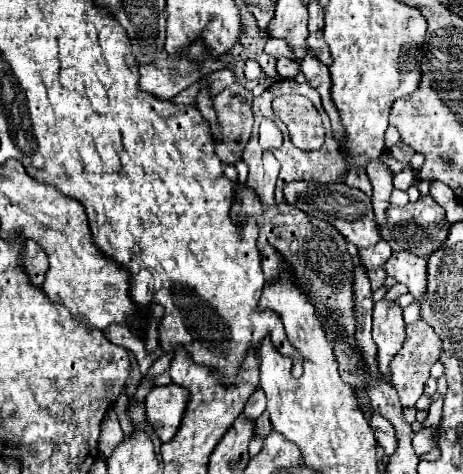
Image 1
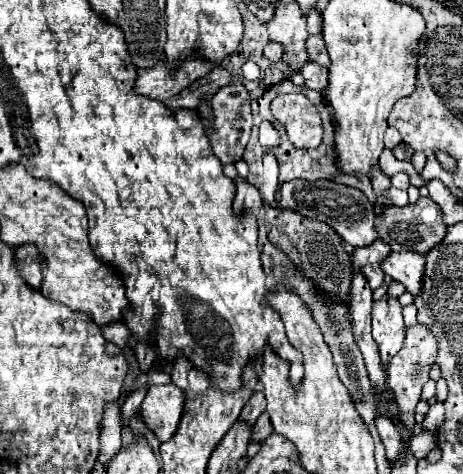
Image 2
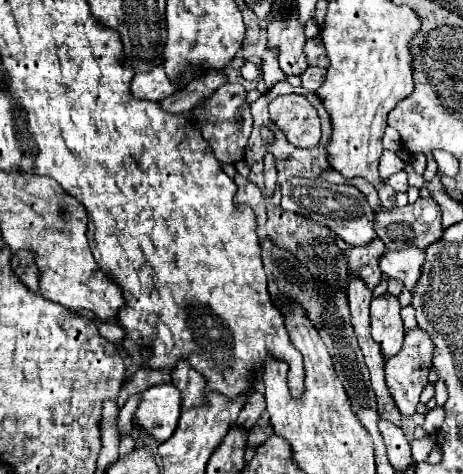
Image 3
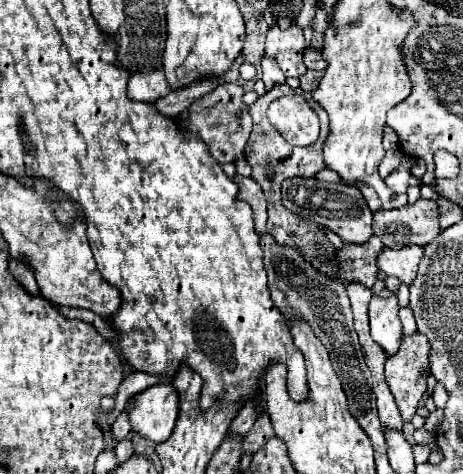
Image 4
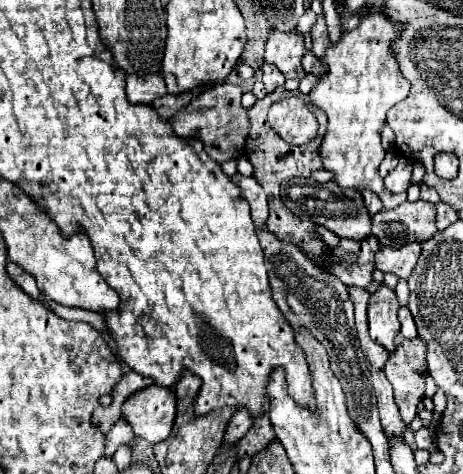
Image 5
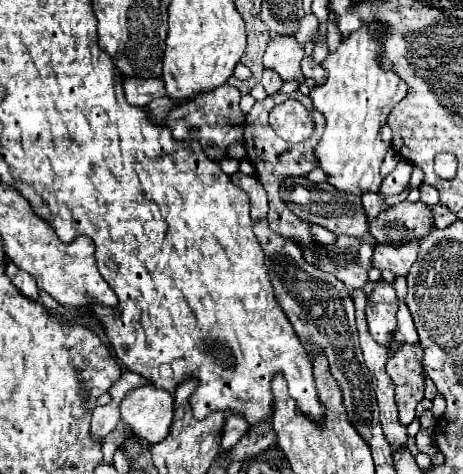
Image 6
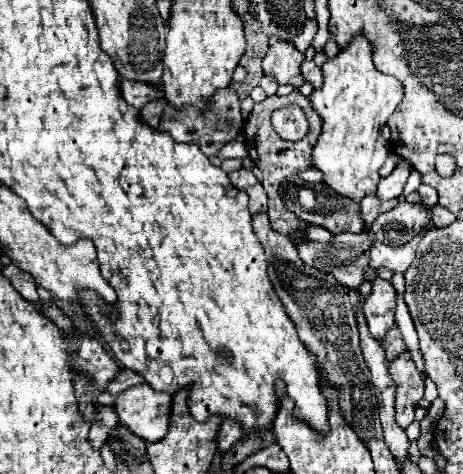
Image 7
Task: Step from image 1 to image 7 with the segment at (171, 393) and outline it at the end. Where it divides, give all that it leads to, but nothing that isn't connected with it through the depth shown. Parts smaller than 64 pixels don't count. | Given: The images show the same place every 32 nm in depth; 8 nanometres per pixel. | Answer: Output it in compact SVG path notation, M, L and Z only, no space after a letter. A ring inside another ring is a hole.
M136 384L118 396L110 396L120 422L136 432L146 442L156 442L166 436L172 398L164 392L148 388L148 384Z

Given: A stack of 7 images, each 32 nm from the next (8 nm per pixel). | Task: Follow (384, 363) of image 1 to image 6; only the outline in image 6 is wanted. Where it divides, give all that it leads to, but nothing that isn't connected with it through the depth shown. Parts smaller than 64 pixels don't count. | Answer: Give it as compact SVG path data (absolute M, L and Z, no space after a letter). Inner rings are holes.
M378 280L376 288L372 290L372 294L368 296L366 302L366 320L368 320L368 328L372 338L378 344L388 346L390 334L396 330L396 310L398 310L398 298L394 288L384 282Z

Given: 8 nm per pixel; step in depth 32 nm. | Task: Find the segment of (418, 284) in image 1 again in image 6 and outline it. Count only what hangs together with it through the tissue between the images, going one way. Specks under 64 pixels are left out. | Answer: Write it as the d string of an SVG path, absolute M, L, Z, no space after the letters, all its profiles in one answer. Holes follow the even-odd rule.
M412 240L412 242L404 244L402 248L376 244L374 254L372 254L372 266L378 270L386 268L398 276L406 276L408 268L414 264L416 256L418 256L418 240Z

